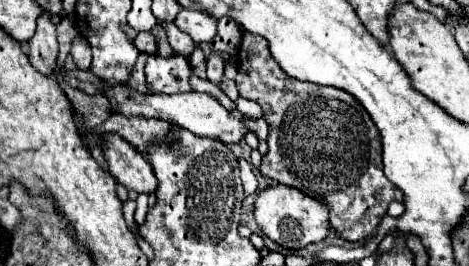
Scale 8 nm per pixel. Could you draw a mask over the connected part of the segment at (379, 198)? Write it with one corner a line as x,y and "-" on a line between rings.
242,32
242,44
236,58
236,88
242,98
260,104
260,108
264,110
264,118
270,126
268,154
262,158
262,174
280,184
298,188
316,200
322,200
330,210
330,224
344,240
358,242
372,236
382,216
386,214
388,204
392,200
402,202
404,196
382,172
382,142
378,128
370,120
368,112
354,96
344,90
288,78
288,74
284,74
272,58
268,42
256,34

